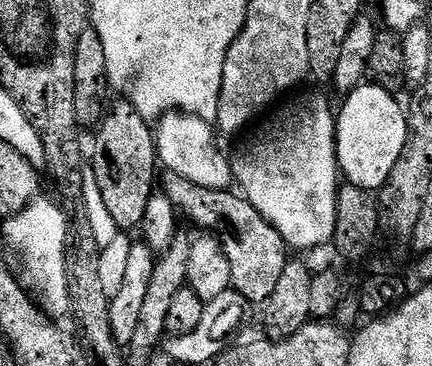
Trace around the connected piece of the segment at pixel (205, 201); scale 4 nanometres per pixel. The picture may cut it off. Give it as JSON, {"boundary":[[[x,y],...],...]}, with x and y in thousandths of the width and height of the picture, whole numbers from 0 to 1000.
{"boundary":[[[382,470],[382,514],[377,533],[400,555],[421,593],[428,590],[465,628],[505,648],[516,694],[525,694],[525,716],[535,716],[539,770],[535,787],[549,795],[579,833],[604,836],[634,801],[644,762],[653,757],[664,713],[664,669],[650,642],[581,563],[565,536],[539,519],[500,525],[470,508],[451,508],[451,497],[433,497],[403,470]]]}

